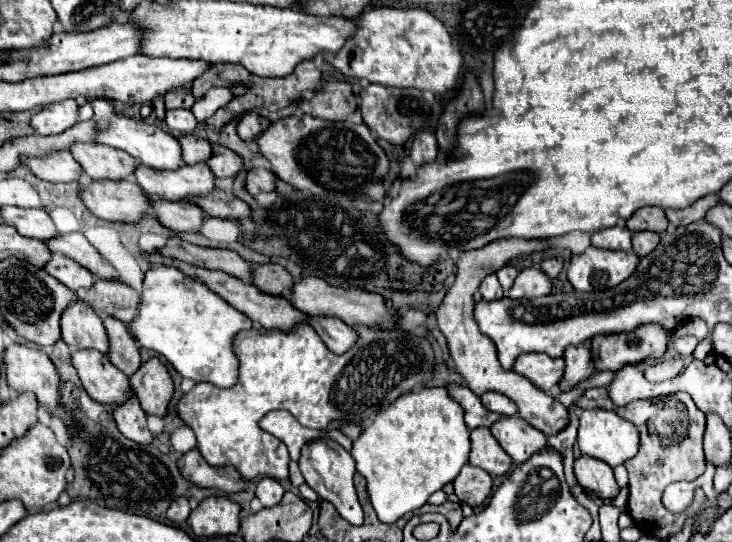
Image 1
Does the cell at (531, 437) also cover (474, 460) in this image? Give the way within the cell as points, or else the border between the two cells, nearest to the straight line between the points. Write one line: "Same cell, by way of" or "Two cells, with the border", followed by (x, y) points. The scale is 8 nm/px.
Two cells, with the border (490, 427), (493, 436), (501, 445), (501, 448), (503, 448), (503, 450), (505, 450), (505, 452), (507, 452), (507, 454), (512, 458), (513, 464)

